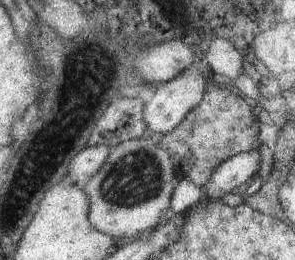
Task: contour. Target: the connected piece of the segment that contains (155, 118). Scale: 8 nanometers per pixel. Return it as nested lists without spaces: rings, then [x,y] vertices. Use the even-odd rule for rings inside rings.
[[[195,67],[168,83],[158,84],[146,104],[146,123],[154,133],[174,131],[204,99],[201,79],[208,73]]]

